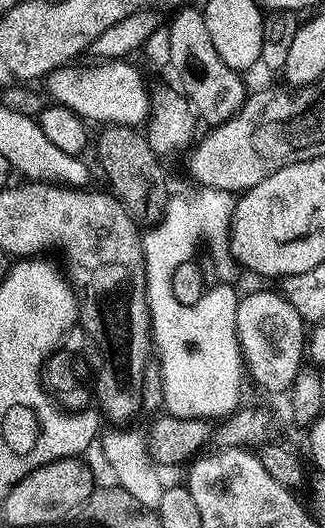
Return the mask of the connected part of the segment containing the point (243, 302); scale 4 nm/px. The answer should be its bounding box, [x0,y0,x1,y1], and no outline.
[235,289,305,394]

